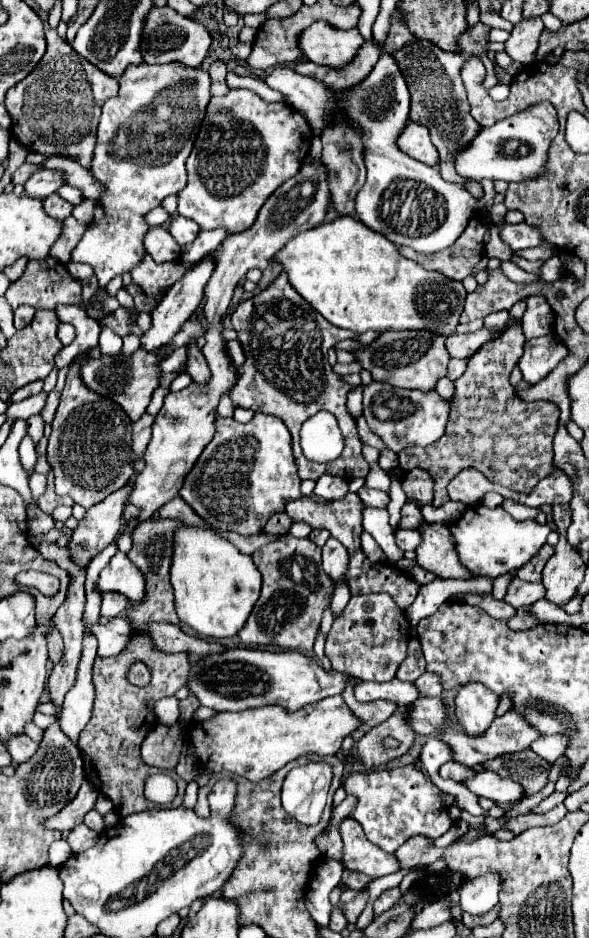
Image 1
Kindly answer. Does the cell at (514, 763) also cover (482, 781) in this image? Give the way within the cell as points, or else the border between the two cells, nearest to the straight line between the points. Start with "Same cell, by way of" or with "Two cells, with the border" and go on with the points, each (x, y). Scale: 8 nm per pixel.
Two cells, with the border (487, 769), (496, 772), (497, 774), (499, 774), (499, 776), (511, 777), (512, 781), (518, 782), (524, 788), (525, 796)

